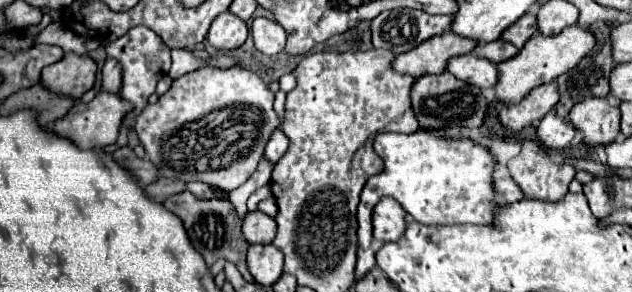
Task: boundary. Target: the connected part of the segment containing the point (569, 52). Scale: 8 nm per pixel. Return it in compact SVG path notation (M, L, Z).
M572 25L558 35L532 35L526 41L526 45L518 51L518 55L504 63L498 63L498 83L494 87L496 99L500 103L520 103L522 97L528 95L528 91L532 91L534 87L550 83L556 77L570 71L584 55L590 53L592 47L594 35L590 33L590 29L582 29L578 25Z

